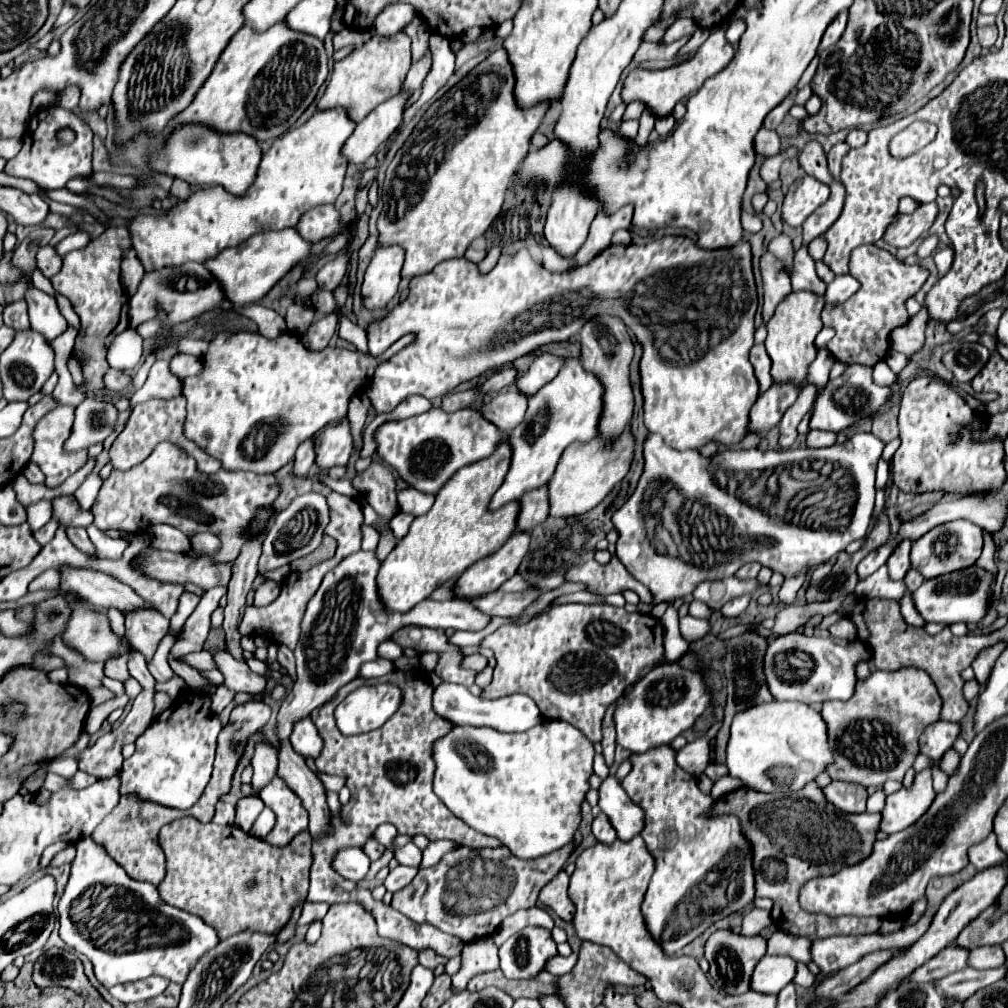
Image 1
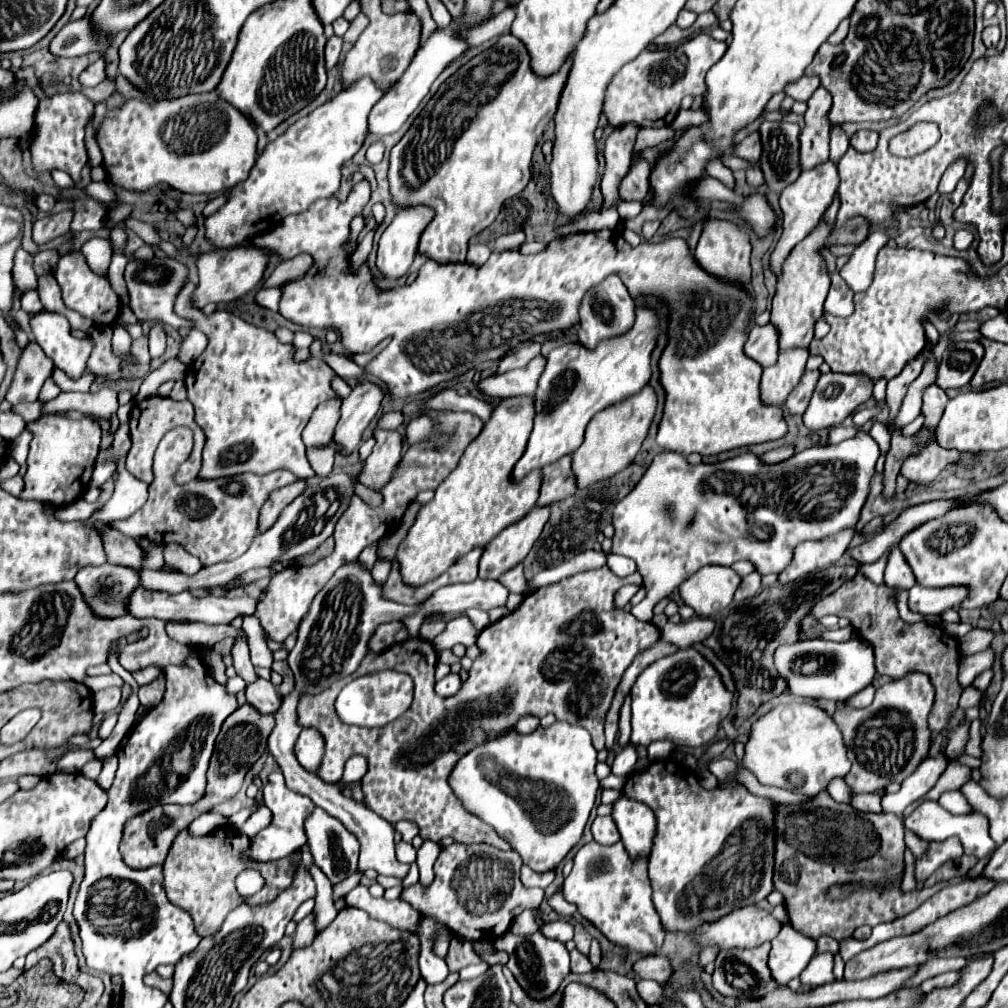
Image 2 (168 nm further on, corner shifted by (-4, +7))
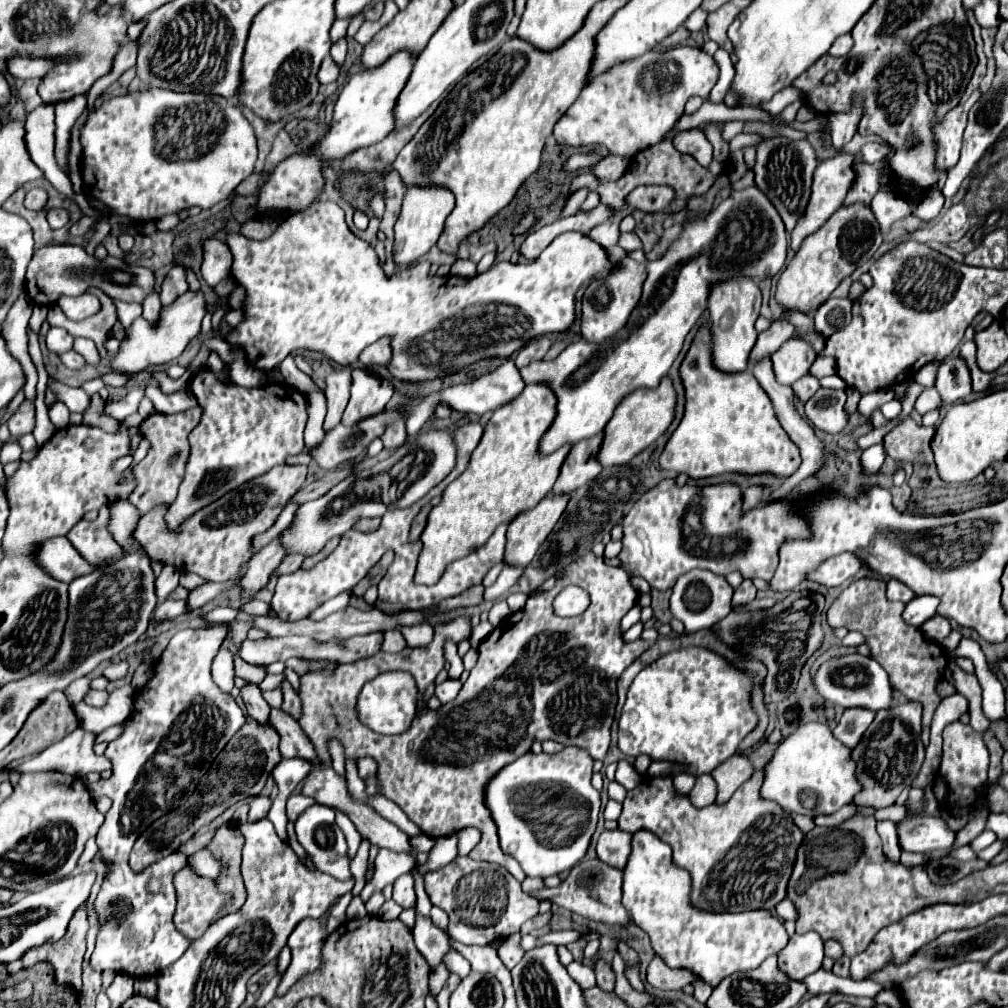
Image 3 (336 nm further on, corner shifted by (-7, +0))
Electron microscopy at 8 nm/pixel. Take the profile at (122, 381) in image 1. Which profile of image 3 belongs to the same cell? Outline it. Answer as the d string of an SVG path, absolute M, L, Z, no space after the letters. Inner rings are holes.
M70 350L70 352L68 352L68 354L64 354L64 356L60 356L60 360L62 360L62 364L64 364L64 366L68 366L70 370L80 370L80 368L84 368L84 366L86 366L84 356L82 356L82 354L78 354L78 352L74 352L74 350Z

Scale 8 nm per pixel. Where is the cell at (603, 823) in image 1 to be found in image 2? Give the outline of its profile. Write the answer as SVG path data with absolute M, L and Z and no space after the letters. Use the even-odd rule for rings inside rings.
M595 817L591 825L591 833L593 833L593 839L603 845L613 845L619 841L619 831L611 817Z

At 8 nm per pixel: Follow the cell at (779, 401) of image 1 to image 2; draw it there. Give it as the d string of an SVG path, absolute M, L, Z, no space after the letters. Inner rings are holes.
M797 349L797 351L783 351L779 353L779 359L775 365L763 369L761 377L761 399L763 403L771 405L783 405L791 389L799 383L801 375L805 373L809 351Z

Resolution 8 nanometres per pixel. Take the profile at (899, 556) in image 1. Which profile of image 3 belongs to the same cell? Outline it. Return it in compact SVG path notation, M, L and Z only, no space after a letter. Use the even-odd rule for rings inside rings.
M890 578L888 580L888 598L890 600L900 600L900 602L910 602L912 598L914 598L916 594L904 584L904 582L900 582L900 580L896 580L896 578Z

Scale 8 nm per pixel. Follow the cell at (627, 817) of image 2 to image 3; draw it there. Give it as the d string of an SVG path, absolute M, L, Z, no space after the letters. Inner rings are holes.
M638 830L632 834L632 854L624 868L622 904L652 942L652 948L668 966L690 968L696 976L720 984L722 978L740 970L752 970L764 958L778 954L788 944L782 920L770 910L740 914L708 914L688 902L690 876L672 864L672 850L656 834Z

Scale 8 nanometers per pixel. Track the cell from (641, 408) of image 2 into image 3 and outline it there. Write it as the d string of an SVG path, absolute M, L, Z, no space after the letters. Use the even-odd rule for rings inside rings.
M662 378L656 390L636 390L636 394L628 394L628 398L624 398L624 402L616 406L616 414L604 428L604 440L596 454L596 462L602 468L628 464L638 452L648 448L654 440L658 440L658 436L664 434L664 430L670 426L674 418L674 406L676 392L672 388L670 378Z

